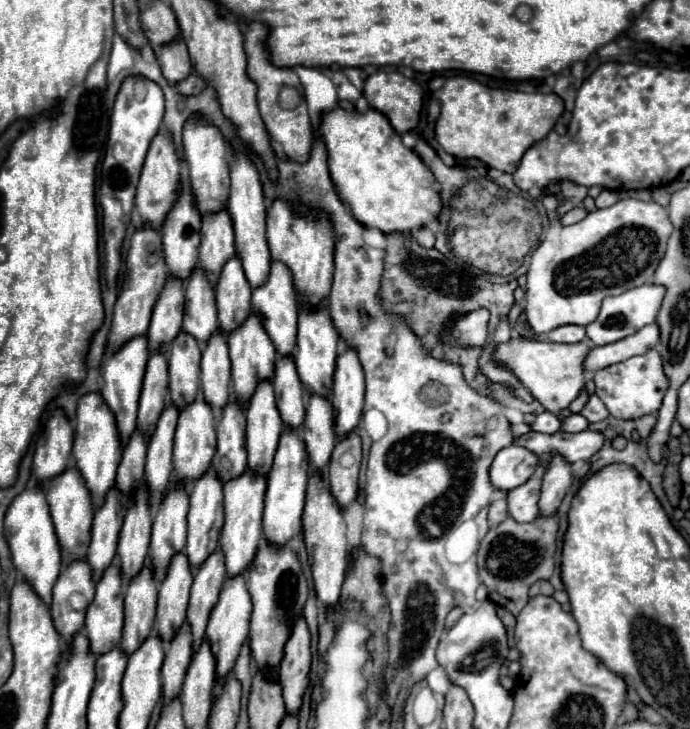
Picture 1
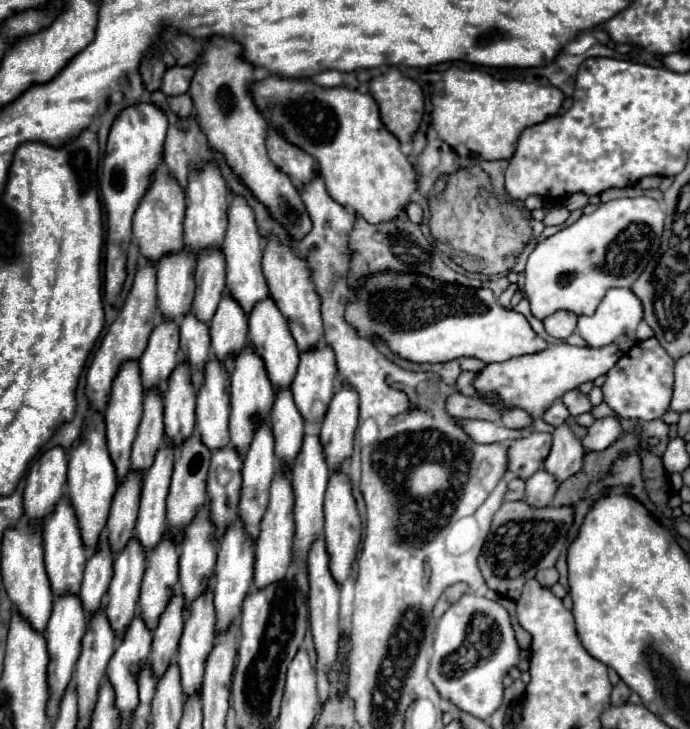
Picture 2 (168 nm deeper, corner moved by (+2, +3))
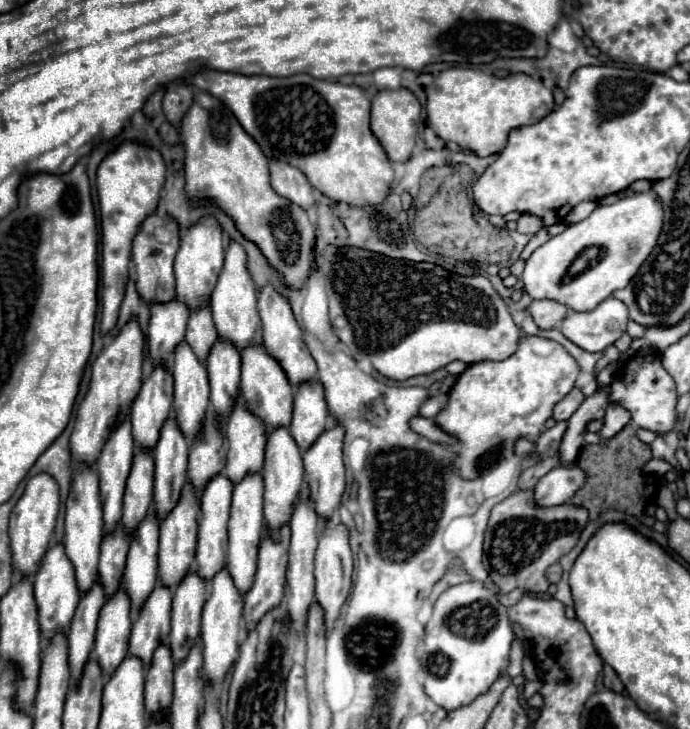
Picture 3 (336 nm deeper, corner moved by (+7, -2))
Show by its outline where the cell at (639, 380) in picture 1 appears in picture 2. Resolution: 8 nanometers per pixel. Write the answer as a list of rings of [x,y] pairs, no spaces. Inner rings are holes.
[[[648,338],[632,346],[606,374],[606,382],[602,386],[604,402],[614,410],[618,418],[632,420],[654,420],[660,418],[672,398],[674,386],[674,360],[662,350],[656,338]]]

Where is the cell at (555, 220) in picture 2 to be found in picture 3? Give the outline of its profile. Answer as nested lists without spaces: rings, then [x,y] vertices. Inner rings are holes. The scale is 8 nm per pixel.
[[[521,215],[517,219],[517,231],[525,235],[535,235],[543,227],[543,221],[535,215]]]

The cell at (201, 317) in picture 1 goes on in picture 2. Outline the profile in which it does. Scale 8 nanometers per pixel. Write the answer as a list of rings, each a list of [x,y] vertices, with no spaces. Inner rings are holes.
[[[192,312],[184,314],[180,322],[180,352],[182,360],[194,366],[194,372],[202,372],[202,366],[210,358],[210,328]]]

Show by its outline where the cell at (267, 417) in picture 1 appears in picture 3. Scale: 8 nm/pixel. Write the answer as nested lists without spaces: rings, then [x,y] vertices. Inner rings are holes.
[[[253,473],[235,485],[231,519],[229,519],[229,553],[227,553],[225,569],[229,571],[239,595],[245,595],[253,585],[255,571],[257,571],[257,551],[261,543],[261,531],[263,531],[263,477],[261,473]]]

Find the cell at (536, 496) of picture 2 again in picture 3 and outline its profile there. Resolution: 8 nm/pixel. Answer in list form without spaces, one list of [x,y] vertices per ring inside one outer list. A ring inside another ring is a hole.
[[[577,463],[569,467],[555,467],[547,475],[543,475],[535,485],[535,499],[543,507],[563,505],[577,493],[577,489],[583,487],[585,481],[587,473]]]

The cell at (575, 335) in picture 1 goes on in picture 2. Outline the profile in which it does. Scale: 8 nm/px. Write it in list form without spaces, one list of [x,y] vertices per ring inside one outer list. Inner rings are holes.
[[[564,310],[554,312],[550,318],[544,320],[546,332],[550,336],[554,336],[554,338],[560,338],[560,340],[564,340],[570,334],[574,334],[576,332],[576,324],[578,324],[578,316],[570,314],[570,312],[564,312]]]

